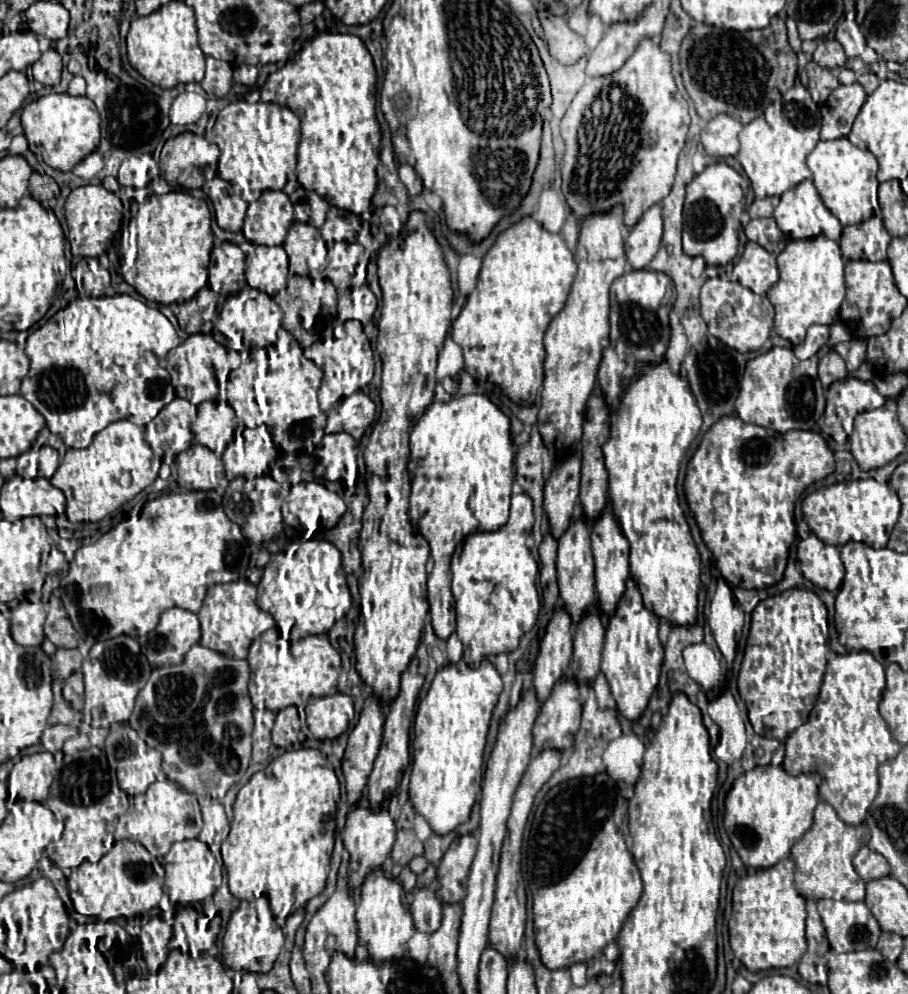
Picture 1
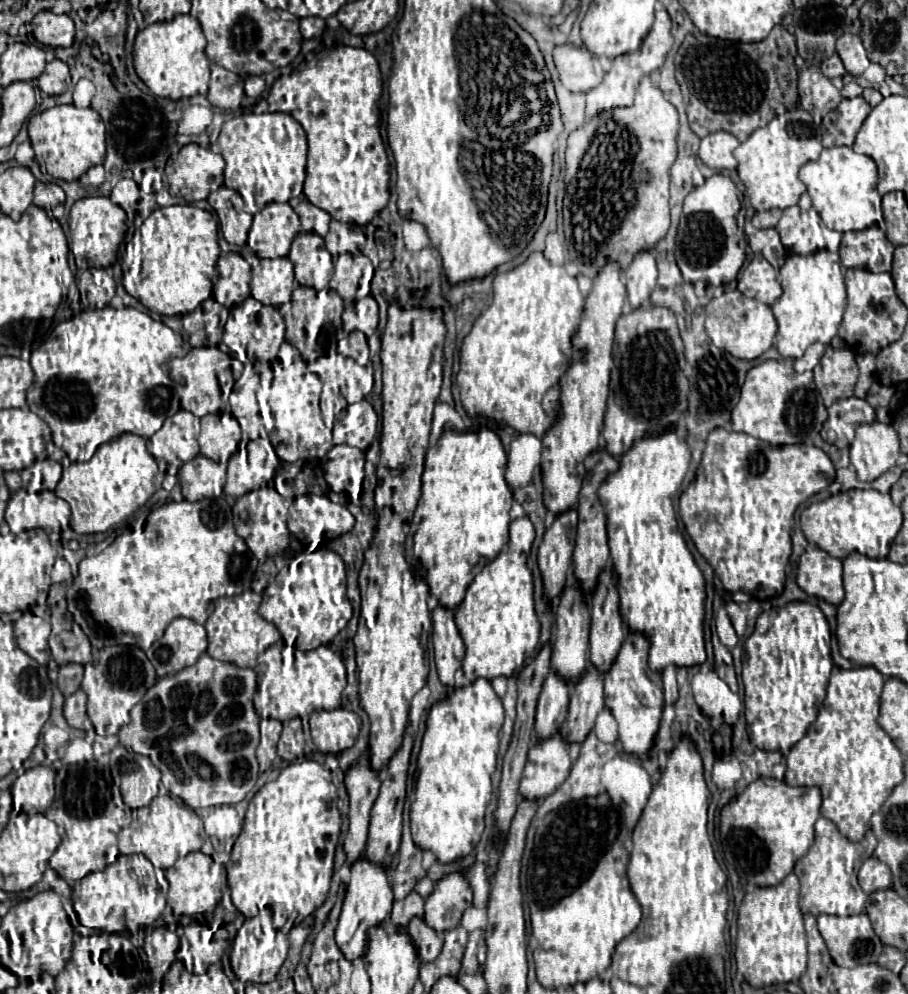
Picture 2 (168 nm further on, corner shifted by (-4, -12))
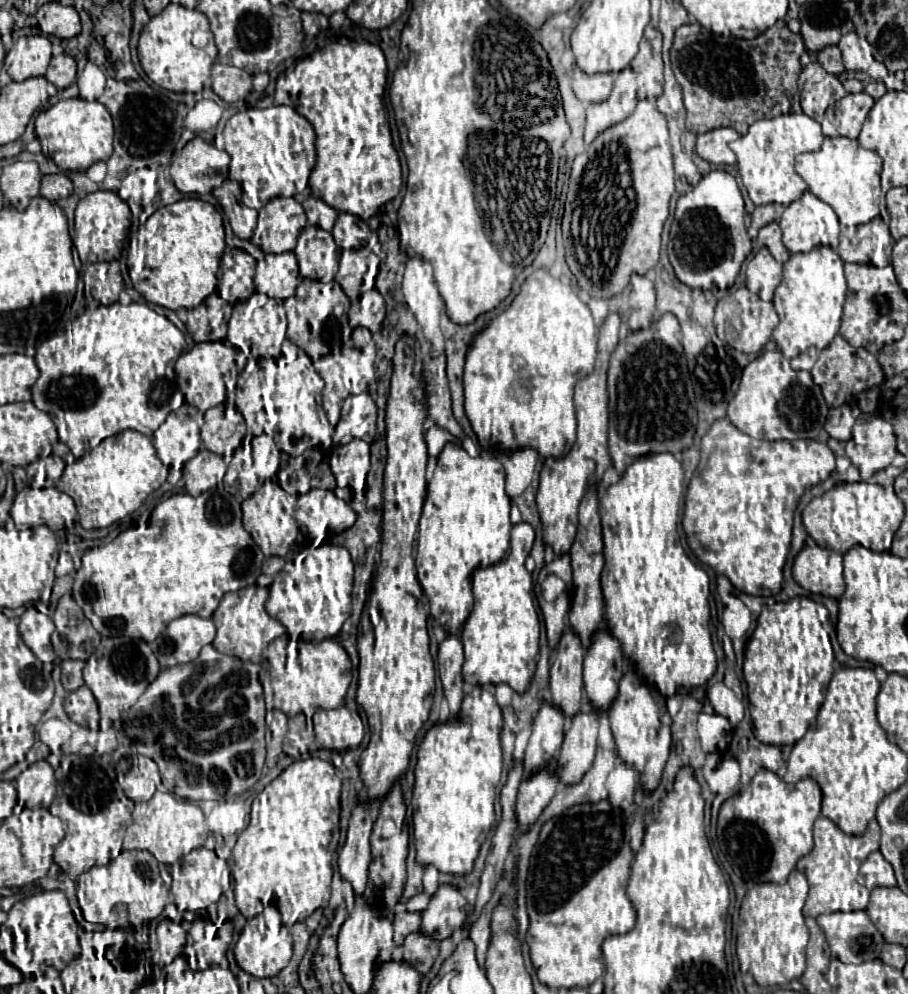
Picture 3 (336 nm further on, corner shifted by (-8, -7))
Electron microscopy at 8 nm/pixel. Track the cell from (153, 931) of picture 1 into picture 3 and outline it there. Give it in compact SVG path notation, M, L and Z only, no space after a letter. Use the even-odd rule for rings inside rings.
M165 919L149 938L149 947L153 952L152 963L165 966L182 954L186 944L187 932L180 923Z

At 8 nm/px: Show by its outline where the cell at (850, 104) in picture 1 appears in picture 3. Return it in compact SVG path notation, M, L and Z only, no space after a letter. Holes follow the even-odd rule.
M866 92L846 94L840 102L827 108L821 122L823 134L827 137L844 136L856 140L872 106L874 100Z

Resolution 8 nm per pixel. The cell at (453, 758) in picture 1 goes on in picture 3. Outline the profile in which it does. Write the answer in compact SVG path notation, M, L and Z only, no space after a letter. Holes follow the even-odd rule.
M474 688L462 700L462 718L436 724L428 730L426 738L418 748L418 764L414 770L416 784L412 794L412 826L414 826L414 844L416 844L416 862L422 866L436 866L438 872L452 876L466 876L472 872L474 860L480 852L482 840L496 822L494 816L494 798L496 786L502 774L502 748L500 748L500 730L502 730L502 710L498 708L492 690Z

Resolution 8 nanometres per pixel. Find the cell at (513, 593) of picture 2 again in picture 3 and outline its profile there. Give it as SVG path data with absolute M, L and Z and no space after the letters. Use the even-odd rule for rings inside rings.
M522 522L512 528L510 552L504 562L474 572L474 610L462 628L464 644L464 682L474 686L508 684L514 692L524 694L536 670L539 652L540 620L532 598L532 576L524 566L534 542L534 530Z

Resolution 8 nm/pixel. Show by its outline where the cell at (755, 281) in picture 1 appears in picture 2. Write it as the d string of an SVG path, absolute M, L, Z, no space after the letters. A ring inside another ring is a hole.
M754 255L750 265L742 271L738 279L738 289L746 297L752 297L764 305L772 305L782 295L776 271L762 255Z

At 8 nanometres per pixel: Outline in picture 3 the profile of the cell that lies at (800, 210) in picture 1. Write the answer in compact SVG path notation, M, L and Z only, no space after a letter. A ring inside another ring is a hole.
M804 192L802 198L792 202L780 220L780 228L784 232L784 246L794 252L810 252L814 246L830 246L836 248L839 245L840 223L834 210L824 204L820 198L816 198L812 192Z

